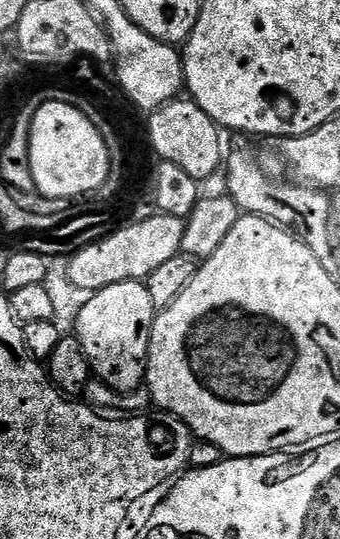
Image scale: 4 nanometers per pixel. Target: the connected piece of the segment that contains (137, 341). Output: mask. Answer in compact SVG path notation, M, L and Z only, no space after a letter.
M141 280L120 282L90 293L86 298L89 299L77 314L75 337L83 344L92 373L121 394L142 389L155 317L148 285Z

